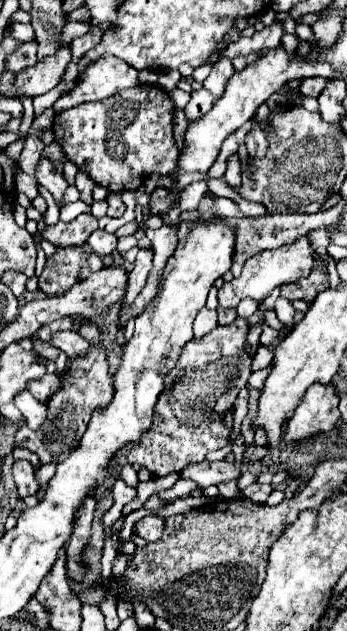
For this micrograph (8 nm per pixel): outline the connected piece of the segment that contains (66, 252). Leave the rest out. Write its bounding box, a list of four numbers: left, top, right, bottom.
[38,246,82,296]

